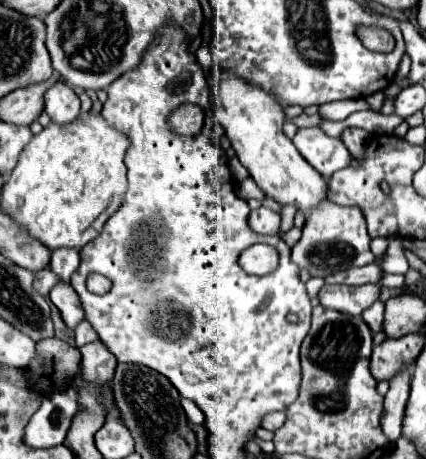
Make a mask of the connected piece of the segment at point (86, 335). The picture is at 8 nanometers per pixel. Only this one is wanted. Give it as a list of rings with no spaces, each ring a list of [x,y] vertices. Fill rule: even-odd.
[[[84,320],[82,326],[76,328],[74,332],[76,332],[76,346],[78,346],[78,348],[82,348],[82,346],[86,346],[86,344],[98,340],[98,334],[96,334],[94,328],[90,326],[90,322],[86,322],[86,320]]]

